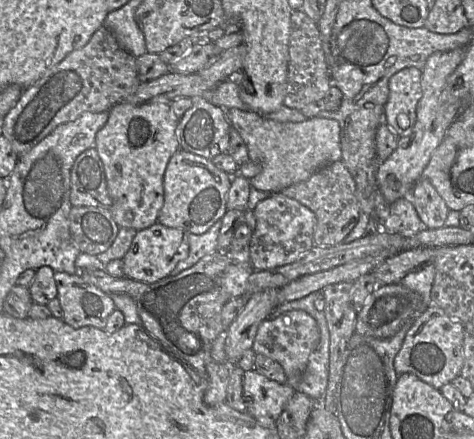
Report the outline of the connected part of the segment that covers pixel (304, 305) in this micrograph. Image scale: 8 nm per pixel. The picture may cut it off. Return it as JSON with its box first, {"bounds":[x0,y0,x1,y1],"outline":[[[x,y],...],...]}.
{"bounds":[269,291,330,401],"outline":[[[321,291],[312,292],[301,299],[278,305],[269,316],[275,319],[292,310],[303,310],[316,320],[320,331],[320,342],[310,355],[307,367],[296,388],[296,391],[305,393],[314,401],[323,401],[329,377],[330,333],[325,313],[318,311],[314,306],[315,299],[321,295]]]}

